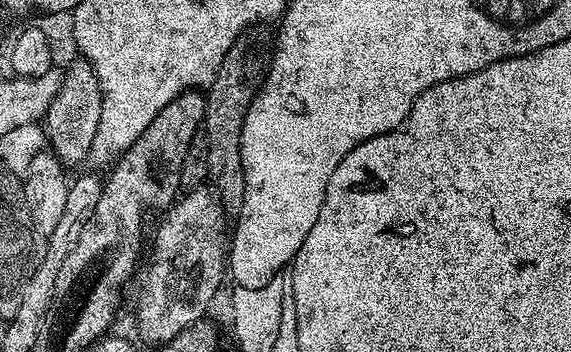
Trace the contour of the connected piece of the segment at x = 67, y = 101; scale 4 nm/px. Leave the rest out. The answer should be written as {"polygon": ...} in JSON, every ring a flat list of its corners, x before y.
{"polygon":[[77,59,65,66,62,86,48,107,44,118,44,132,48,145,63,166,78,165,91,154,94,148,96,131,100,127,100,107,102,106,102,88,94,66,85,59]]}

